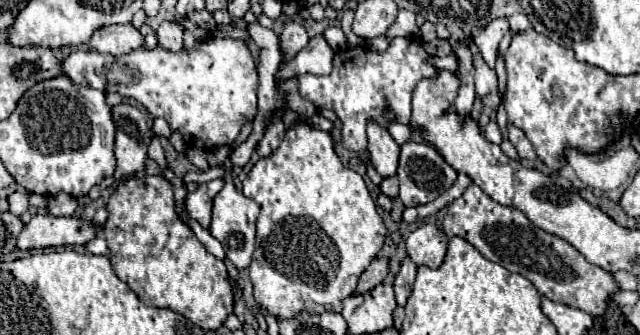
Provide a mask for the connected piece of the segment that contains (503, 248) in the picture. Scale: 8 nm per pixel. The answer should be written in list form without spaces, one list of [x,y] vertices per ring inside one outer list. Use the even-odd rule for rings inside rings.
[[[470,184],[464,194],[448,206],[442,228],[448,238],[464,238],[472,246],[476,246],[488,260],[528,278],[534,288],[552,302],[580,308],[594,318],[600,318],[604,314],[608,300],[618,292],[618,282],[610,272],[586,262],[584,256],[566,240],[536,228],[520,210],[494,202],[476,184]]]

